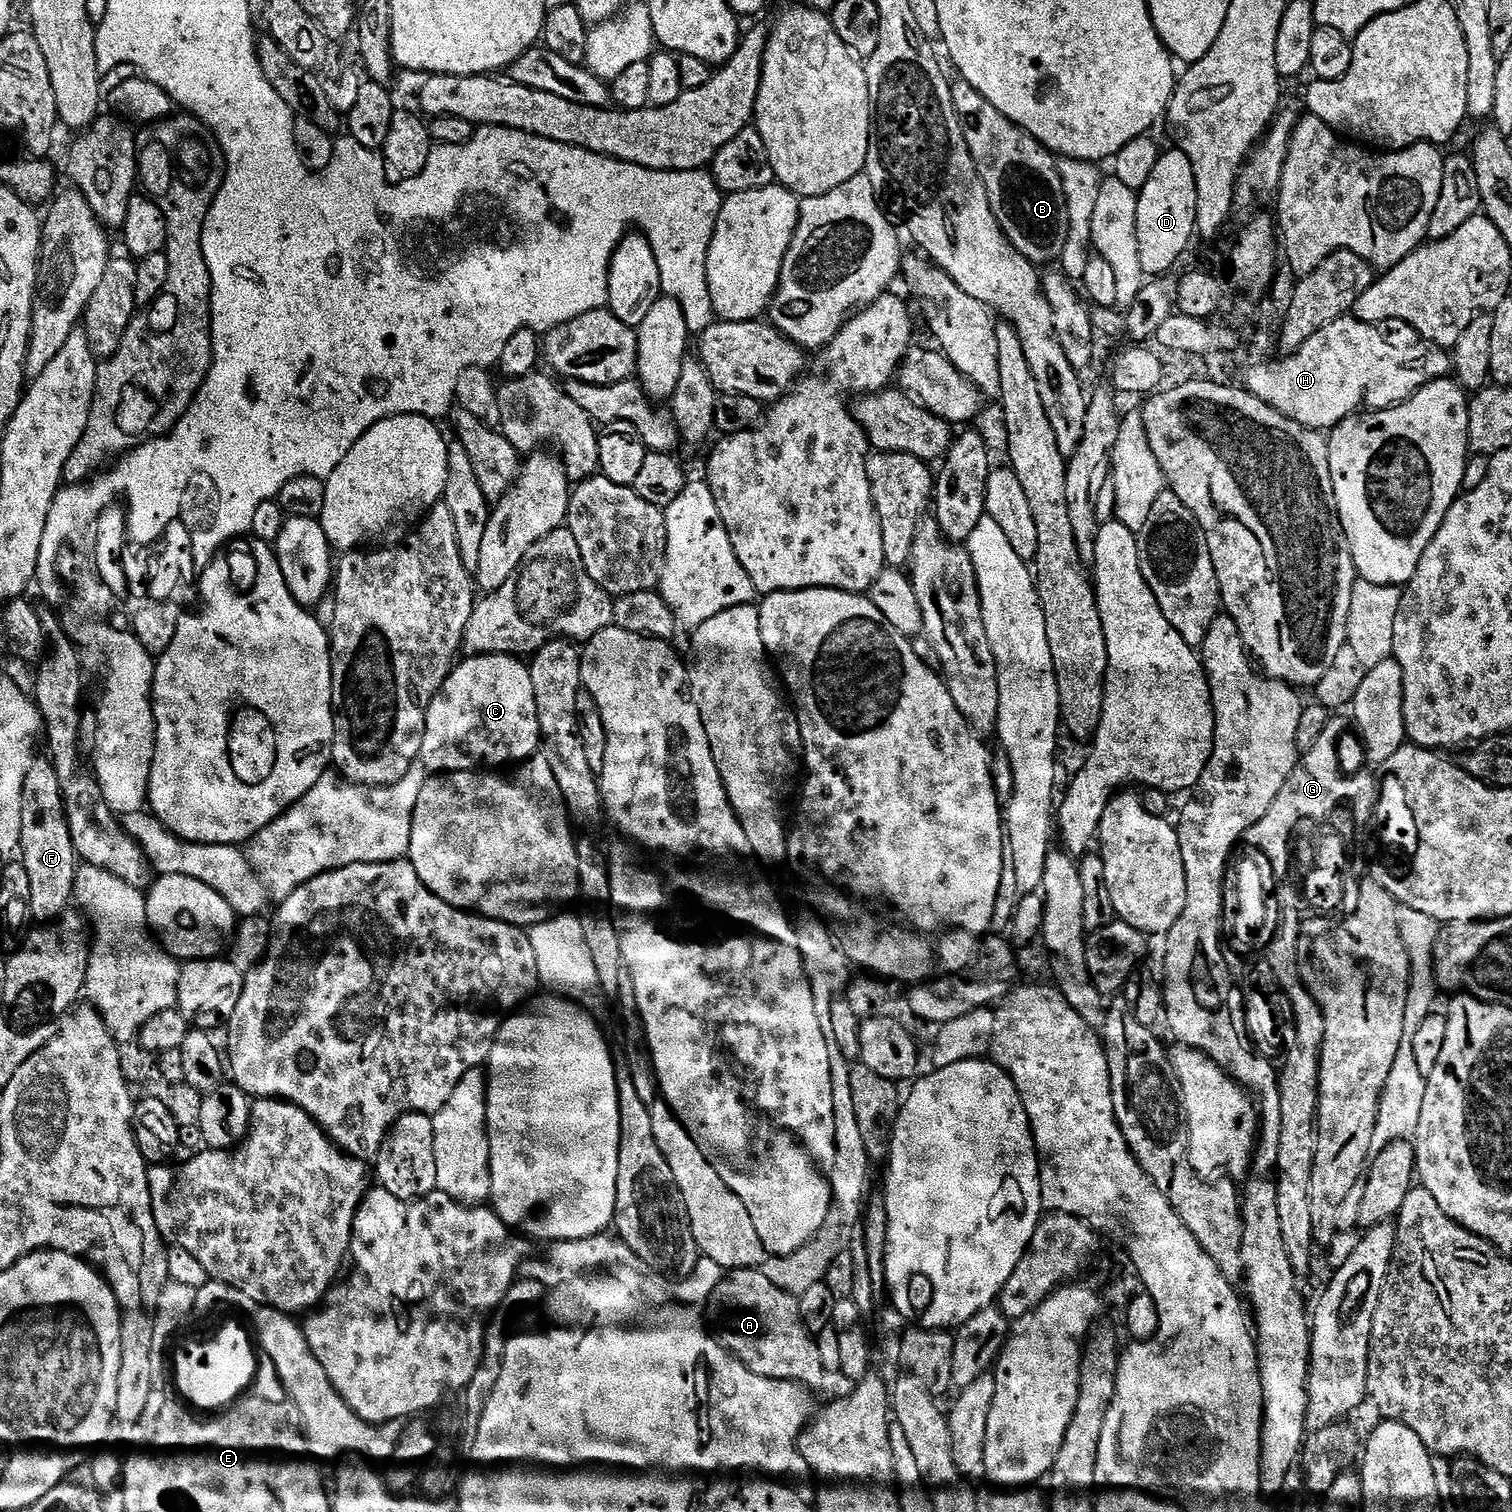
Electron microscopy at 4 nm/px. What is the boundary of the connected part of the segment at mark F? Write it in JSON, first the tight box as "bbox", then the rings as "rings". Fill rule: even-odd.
{"bbox":[18,758,78,922],"rings":[[[48,758],[36,759],[26,778],[26,786],[22,790],[22,830],[18,856],[30,876],[28,904],[32,911],[32,920],[36,922],[59,920],[69,911],[74,900],[78,857],[74,842],[71,841],[58,774],[55,773],[55,766]]]}

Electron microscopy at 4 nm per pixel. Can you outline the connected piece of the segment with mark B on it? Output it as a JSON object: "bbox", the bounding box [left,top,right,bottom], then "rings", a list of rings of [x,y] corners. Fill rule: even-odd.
{"bbox":[952,79,1070,266],"rings":[[[957,79],[952,84],[952,101],[958,114],[958,122],[962,126],[962,134],[966,138],[966,146],[970,146],[970,154],[974,158],[974,166],[986,186],[986,194],[990,198],[990,210],[994,210],[994,218],[1002,226],[1008,241],[1037,266],[1052,266],[1059,261],[1066,250],[1066,238],[1070,234],[1070,214],[1066,206],[1066,194],[1062,186],[1062,178],[1058,160],[1044,145],[1037,142],[1026,130],[1019,128],[1006,114],[994,110],[970,82]]]}

